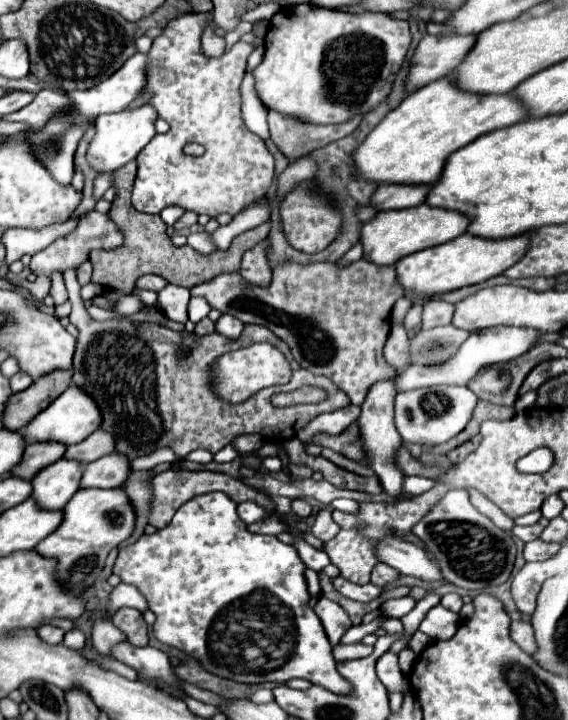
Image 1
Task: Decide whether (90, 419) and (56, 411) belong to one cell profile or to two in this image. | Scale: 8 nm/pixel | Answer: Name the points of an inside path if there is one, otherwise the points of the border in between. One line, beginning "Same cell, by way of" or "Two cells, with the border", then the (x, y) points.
Same cell, by way of (73, 418)

